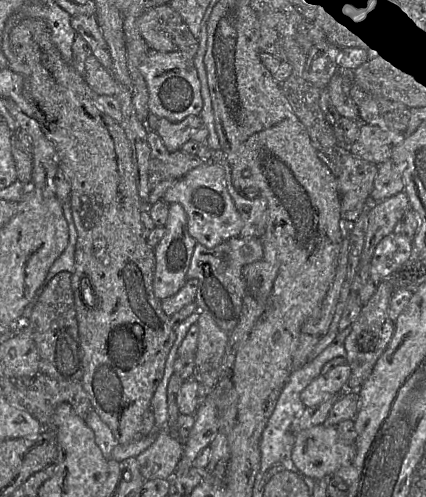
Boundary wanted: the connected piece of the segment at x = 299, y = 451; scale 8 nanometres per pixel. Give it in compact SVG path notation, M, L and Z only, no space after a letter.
M324 423L295 435L292 460L299 471L314 480L352 465L355 455L354 443L343 442L333 425Z

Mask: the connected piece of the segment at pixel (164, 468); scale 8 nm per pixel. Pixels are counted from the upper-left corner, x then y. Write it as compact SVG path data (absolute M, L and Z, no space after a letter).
M163 429L154 443L136 457L140 473L146 481L172 480L183 455L183 442Z

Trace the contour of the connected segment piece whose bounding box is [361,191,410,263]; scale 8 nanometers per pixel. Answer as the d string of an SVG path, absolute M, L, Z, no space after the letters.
M405 191L383 201L370 202L361 263L370 263L378 243L394 233L397 223L408 209L410 203Z

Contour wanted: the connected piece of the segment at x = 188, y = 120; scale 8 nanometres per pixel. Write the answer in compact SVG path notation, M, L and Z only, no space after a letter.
M188 116L177 123L160 118L155 132L160 136L166 149L175 152L181 150L191 135L202 127L204 124L200 116Z

